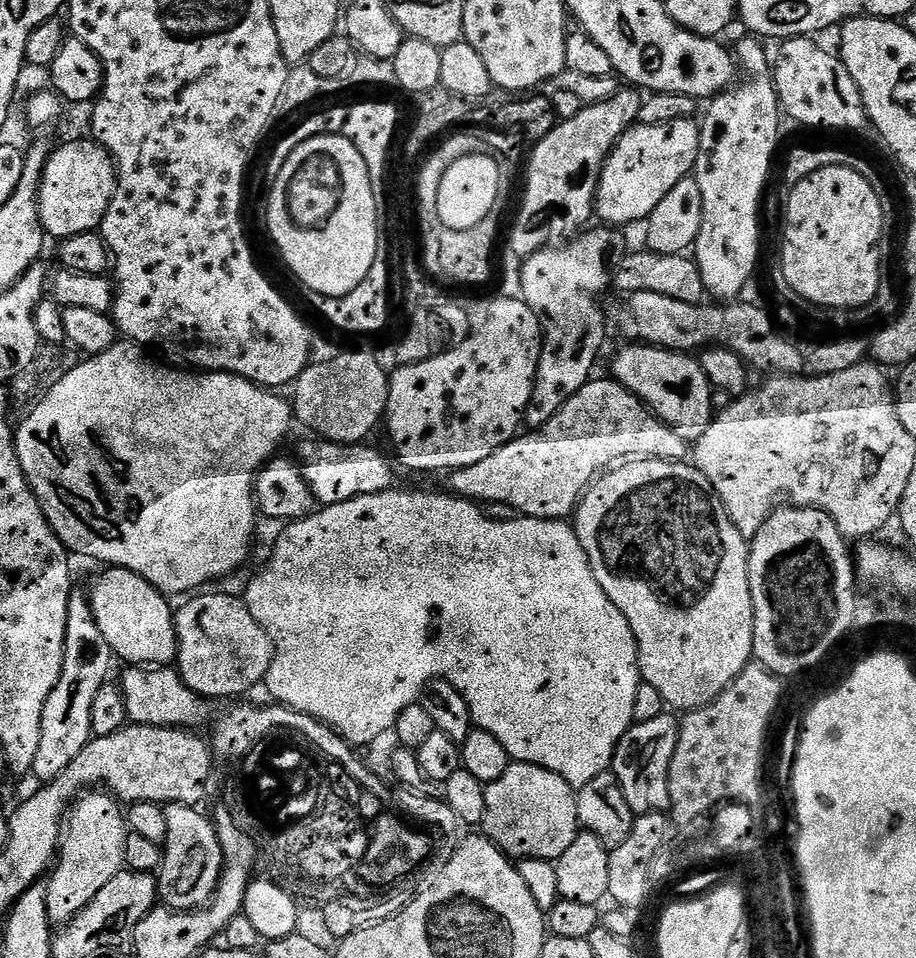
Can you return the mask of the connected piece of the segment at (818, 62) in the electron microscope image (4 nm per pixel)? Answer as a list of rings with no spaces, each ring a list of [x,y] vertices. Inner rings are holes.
[[[802,36],[783,41],[780,53],[774,56],[776,99],[792,120],[808,128],[837,128],[840,132],[856,132],[869,123],[864,99],[850,78],[844,61],[835,51],[827,52],[816,40]]]

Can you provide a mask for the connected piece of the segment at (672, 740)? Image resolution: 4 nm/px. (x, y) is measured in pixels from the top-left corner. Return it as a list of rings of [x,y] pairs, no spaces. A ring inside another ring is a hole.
[[[652,716],[649,720],[633,723],[628,733],[618,742],[612,755],[610,771],[626,798],[626,806],[637,817],[650,812],[667,813],[670,802],[670,762],[678,740],[678,720],[672,716]]]

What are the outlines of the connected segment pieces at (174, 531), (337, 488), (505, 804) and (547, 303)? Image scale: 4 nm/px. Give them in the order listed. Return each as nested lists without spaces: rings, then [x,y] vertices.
[[[117,342],[110,346],[110,350],[106,350],[97,356],[90,356],[81,359],[81,364],[69,367],[62,379],[54,385],[47,394],[41,396],[39,400],[35,401],[32,413],[25,418],[14,432],[14,439],[16,441],[16,457],[24,471],[24,477],[28,479],[28,484],[32,488],[32,492],[36,495],[36,501],[40,504],[40,509],[44,511],[44,517],[48,520],[48,524],[52,527],[52,531],[64,544],[65,549],[69,553],[75,554],[77,552],[80,556],[89,556],[92,560],[101,560],[104,566],[111,566],[113,568],[125,568],[134,574],[138,574],[142,578],[146,578],[146,582],[150,582],[159,592],[167,594],[169,597],[175,596],[183,597],[185,594],[192,594],[195,588],[203,586],[207,580],[220,580],[223,576],[231,574],[235,568],[240,568],[248,560],[248,555],[252,552],[252,535],[256,532],[256,516],[258,517],[258,509],[256,507],[256,493],[254,491],[256,486],[256,473],[261,468],[265,467],[277,455],[276,447],[283,442],[288,436],[288,431],[294,425],[294,408],[291,403],[288,404],[283,400],[283,395],[277,394],[275,391],[260,387],[259,384],[254,384],[250,380],[243,380],[241,376],[234,376],[231,372],[204,372],[201,374],[196,370],[181,370],[176,366],[168,366],[172,368],[163,368],[160,364],[155,364],[152,360],[147,360],[145,349],[139,344],[131,342]]]
[[[308,440],[301,446],[299,463],[302,465],[304,480],[310,486],[312,495],[316,497],[317,505],[346,502],[355,496],[387,492],[393,487],[392,468],[382,453],[375,452],[372,448],[360,448],[364,446],[316,440]]]
[[[509,763],[498,782],[487,785],[483,835],[505,856],[525,860],[559,860],[581,831],[576,813],[576,792],[558,774],[542,766]]]
[[[612,226],[589,227],[566,246],[544,247],[532,256],[523,257],[520,268],[520,292],[540,323],[540,361],[532,400],[524,412],[529,429],[541,428],[571,396],[578,394],[593,375],[596,355],[606,335],[605,309],[596,299],[610,288],[614,266],[625,255],[623,231]]]

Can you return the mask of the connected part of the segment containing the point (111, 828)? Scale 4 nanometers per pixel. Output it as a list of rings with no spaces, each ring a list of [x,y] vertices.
[[[100,790],[81,795],[71,805],[58,855],[46,880],[46,910],[52,926],[69,924],[95,898],[98,890],[125,867],[126,816],[119,807],[111,795]]]

